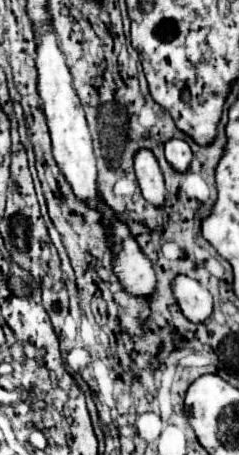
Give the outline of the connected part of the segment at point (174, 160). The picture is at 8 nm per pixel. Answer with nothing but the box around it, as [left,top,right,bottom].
[165,138,193,172]

